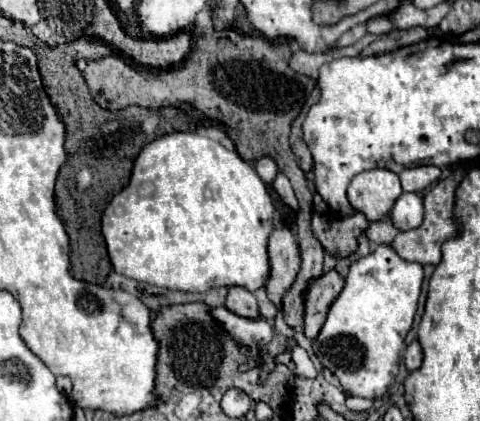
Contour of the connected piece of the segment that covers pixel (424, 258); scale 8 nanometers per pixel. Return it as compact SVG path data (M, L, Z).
M464 169L454 171L452 177L438 181L426 195L424 195L424 221L420 227L410 229L410 231L400 231L394 241L390 243L390 247L404 259L404 261L416 261L420 265L436 265L440 263L440 243L444 243L444 239L452 239L458 235L458 225L452 219L452 207L454 207L454 191L460 183L460 179L464 177Z

